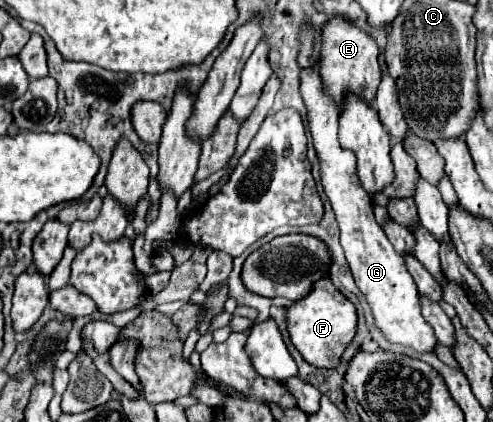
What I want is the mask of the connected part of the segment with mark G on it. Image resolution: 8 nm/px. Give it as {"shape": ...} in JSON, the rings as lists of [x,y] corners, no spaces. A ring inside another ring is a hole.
{"shape":[[[305,27],[301,31],[301,95],[307,105],[307,119],[309,119],[309,131],[313,135],[313,145],[321,161],[321,179],[325,193],[333,205],[339,229],[341,229],[341,245],[349,263],[349,269],[353,273],[353,279],[359,287],[359,291],[365,295],[371,313],[375,317],[377,329],[383,333],[383,337],[389,343],[411,347],[419,353],[435,351],[437,339],[431,331],[431,325],[423,319],[421,307],[419,307],[419,293],[415,287],[415,281],[411,279],[405,259],[395,253],[393,245],[389,243],[385,231],[377,225],[373,217],[373,205],[365,189],[355,179],[355,155],[347,149],[341,149],[337,139],[337,117],[339,111],[335,103],[323,93],[319,71],[311,69],[309,53],[313,45],[311,27]]]}

